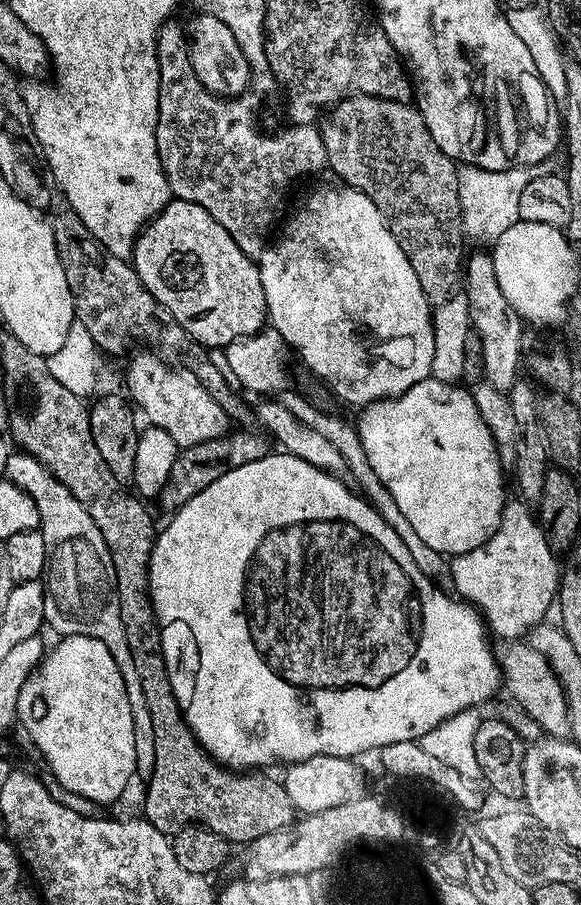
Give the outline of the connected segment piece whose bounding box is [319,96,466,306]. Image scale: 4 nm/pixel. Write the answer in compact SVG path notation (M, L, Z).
M350 96L327 114L329 116L325 115L319 125L328 155L327 167L333 168L348 187L357 188L378 206L390 234L394 234L398 246L402 246L410 266L414 266L418 286L422 286L422 294L426 294L429 305L445 304L457 291L456 283L461 283L462 265L466 260L466 251L460 245L465 243L466 237L458 198L457 161L438 150L438 142L430 138L430 130L426 130L419 108L412 104L390 102L377 96Z

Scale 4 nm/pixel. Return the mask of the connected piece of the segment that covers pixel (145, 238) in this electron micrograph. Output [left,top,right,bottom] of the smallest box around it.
[130,198,268,350]

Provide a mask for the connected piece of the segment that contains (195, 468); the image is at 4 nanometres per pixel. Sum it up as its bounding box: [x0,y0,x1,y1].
[158,430,270,514]

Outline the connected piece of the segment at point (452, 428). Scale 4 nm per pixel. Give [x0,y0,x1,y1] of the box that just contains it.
[358,378,506,558]

